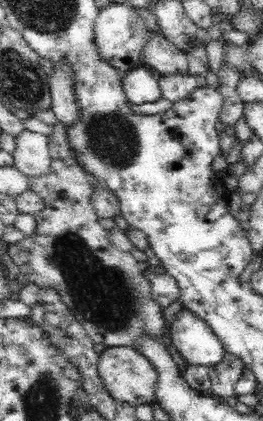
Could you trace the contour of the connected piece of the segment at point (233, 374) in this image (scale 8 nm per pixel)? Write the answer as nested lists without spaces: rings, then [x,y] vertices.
[[[225,352],[221,363],[217,363],[215,367],[208,366],[213,395],[224,401],[236,396],[234,385],[245,369],[241,358]]]

